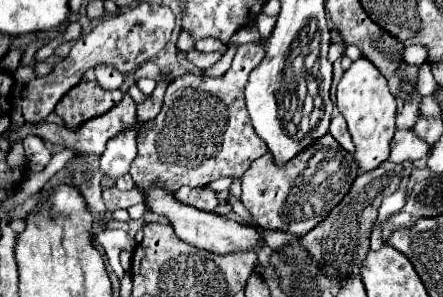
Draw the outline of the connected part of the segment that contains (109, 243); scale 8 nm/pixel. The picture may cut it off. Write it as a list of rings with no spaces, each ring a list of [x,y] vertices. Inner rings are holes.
[[[98,230],[98,234],[92,234],[92,241],[103,246],[112,270],[121,279],[125,271],[120,263],[120,253],[122,250],[133,248],[136,244],[135,239],[123,230]]]

